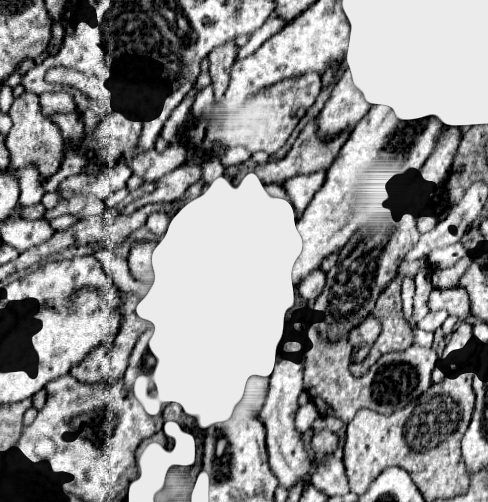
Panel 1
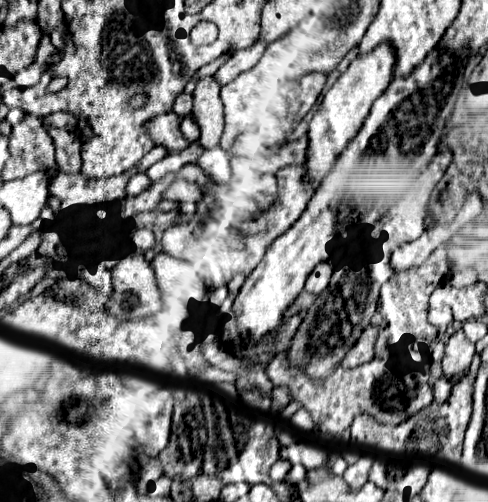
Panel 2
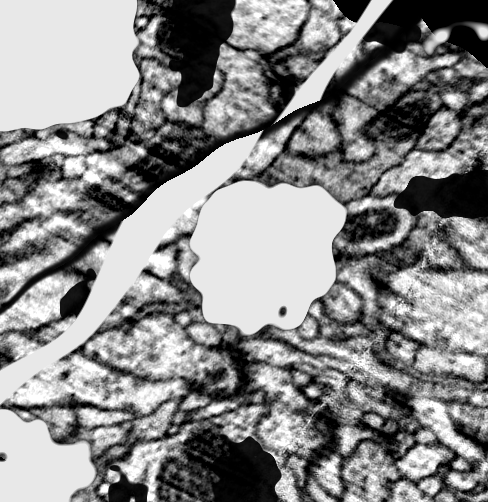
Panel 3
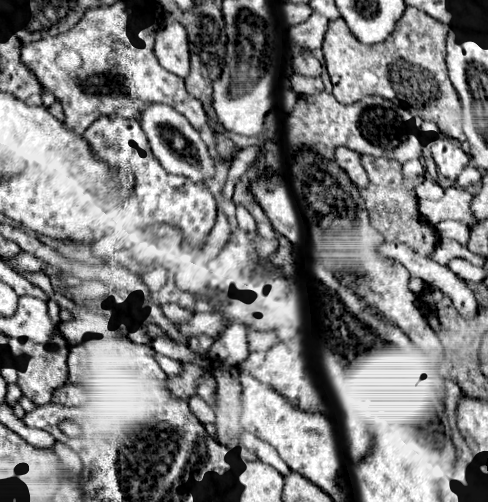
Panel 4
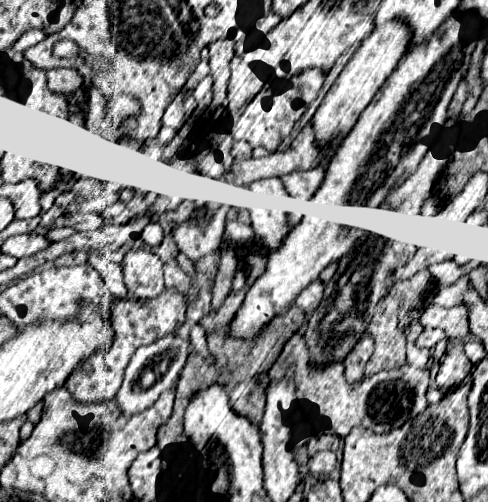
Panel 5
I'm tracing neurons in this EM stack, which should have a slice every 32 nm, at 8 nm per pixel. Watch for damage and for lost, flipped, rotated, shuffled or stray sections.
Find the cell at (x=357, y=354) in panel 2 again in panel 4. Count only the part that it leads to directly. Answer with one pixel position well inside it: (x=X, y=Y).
(x=351, y=159)

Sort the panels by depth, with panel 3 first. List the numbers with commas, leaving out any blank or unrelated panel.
3, 1, 5, 4, 2

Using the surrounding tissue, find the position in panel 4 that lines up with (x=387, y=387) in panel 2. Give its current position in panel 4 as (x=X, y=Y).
(x=375, y=129)

